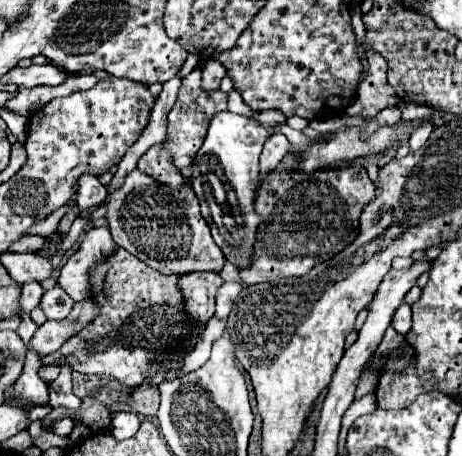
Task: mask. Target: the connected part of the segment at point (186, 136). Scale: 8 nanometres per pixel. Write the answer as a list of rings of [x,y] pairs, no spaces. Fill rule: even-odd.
[[[195,67],[185,79],[179,89],[177,101],[173,109],[169,111],[169,127],[167,127],[167,141],[163,143],[163,149],[171,151],[171,159],[175,169],[185,169],[193,163],[195,153],[203,145],[203,139],[207,135],[209,121],[215,113],[227,109],[227,95],[223,91],[203,91],[201,87],[201,69]]]

